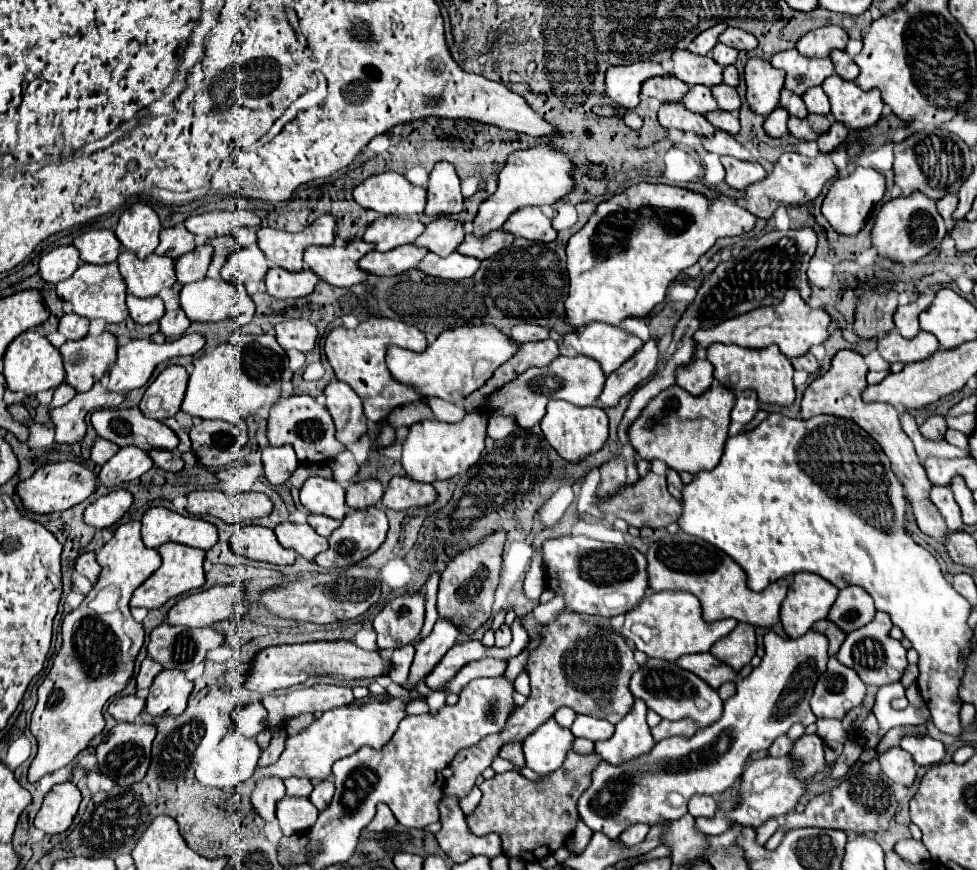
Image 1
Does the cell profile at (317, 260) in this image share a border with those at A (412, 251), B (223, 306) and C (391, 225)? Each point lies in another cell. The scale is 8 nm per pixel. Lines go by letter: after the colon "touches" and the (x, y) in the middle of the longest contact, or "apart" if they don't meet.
A: touches (360, 258)
B: apart
C: touches (367, 242)

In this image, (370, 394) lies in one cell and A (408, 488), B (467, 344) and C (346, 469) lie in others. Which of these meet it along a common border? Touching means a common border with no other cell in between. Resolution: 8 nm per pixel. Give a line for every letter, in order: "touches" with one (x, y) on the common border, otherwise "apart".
A: apart
B: touches (390, 372)
C: apart

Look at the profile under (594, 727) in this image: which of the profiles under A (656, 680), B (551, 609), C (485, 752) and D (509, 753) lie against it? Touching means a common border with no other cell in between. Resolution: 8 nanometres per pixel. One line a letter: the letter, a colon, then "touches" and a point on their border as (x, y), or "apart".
A: apart
B: apart
C: touches (597, 717)
D: apart

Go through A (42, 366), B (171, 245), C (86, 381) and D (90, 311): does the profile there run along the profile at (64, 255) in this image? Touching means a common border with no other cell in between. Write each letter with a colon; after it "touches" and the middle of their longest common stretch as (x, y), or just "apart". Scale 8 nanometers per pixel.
A: apart
B: apart
C: apart
D: touches (70, 276)

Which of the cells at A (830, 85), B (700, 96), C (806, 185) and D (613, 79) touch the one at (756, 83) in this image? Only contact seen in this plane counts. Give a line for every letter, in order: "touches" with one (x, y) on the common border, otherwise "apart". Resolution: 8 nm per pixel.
A: apart
B: apart
C: apart
D: apart

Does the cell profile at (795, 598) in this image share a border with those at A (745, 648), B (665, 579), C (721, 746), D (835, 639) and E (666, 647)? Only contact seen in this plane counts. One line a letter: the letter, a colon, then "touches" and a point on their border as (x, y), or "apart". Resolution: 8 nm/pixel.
A: apart
B: touches (784, 600)
C: touches (800, 636)
D: touches (817, 621)
E: apart

